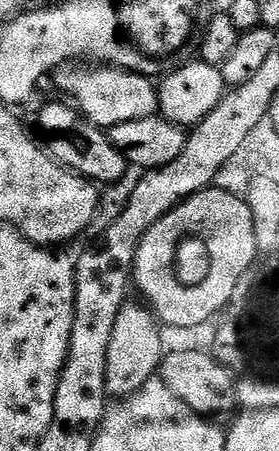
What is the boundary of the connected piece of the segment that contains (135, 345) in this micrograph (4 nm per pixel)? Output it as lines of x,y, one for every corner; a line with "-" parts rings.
128,302
112,326
112,342
106,355
106,394
110,398
135,396
149,380
159,375
164,359
160,321
145,303

